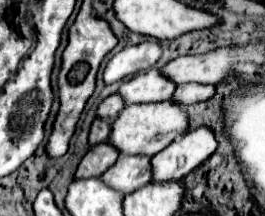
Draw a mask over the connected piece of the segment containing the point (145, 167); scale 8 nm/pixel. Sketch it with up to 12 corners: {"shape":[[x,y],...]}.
{"shape":[[122,154],[100,178],[122,194],[152,178],[150,158]]}

